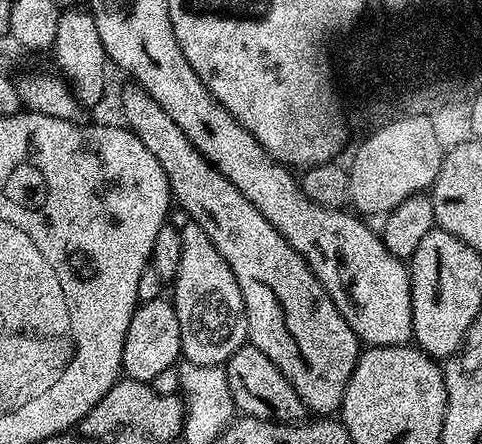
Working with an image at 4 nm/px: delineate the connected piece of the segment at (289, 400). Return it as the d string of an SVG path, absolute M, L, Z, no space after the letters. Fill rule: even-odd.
M246 345L235 349L229 360L224 363L227 385L231 389L233 406L238 412L255 419L268 419L275 423L295 423L307 415L305 402L295 393L291 381L271 365L271 360L259 349Z

